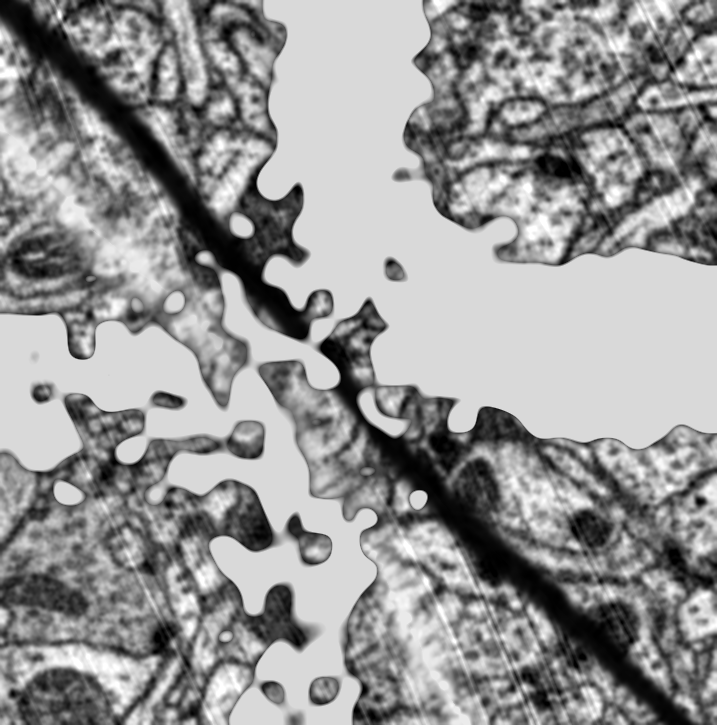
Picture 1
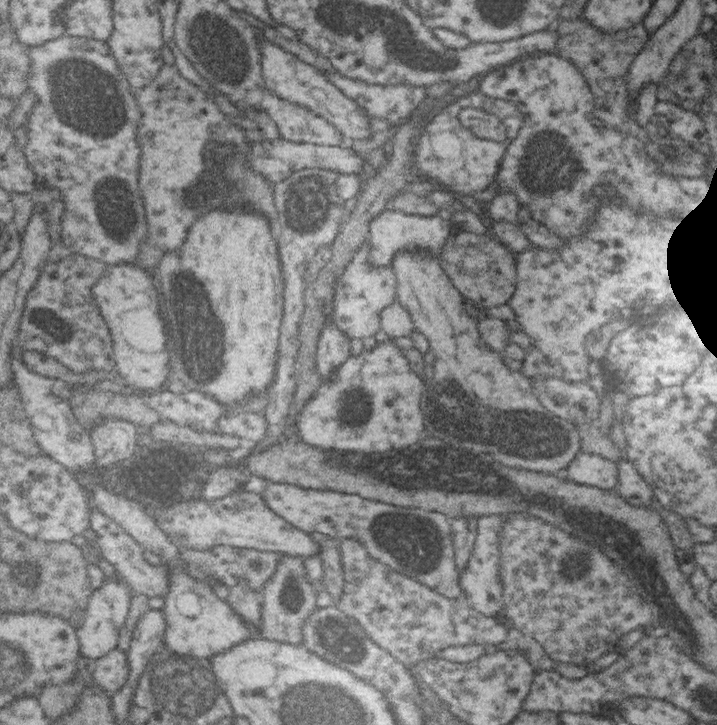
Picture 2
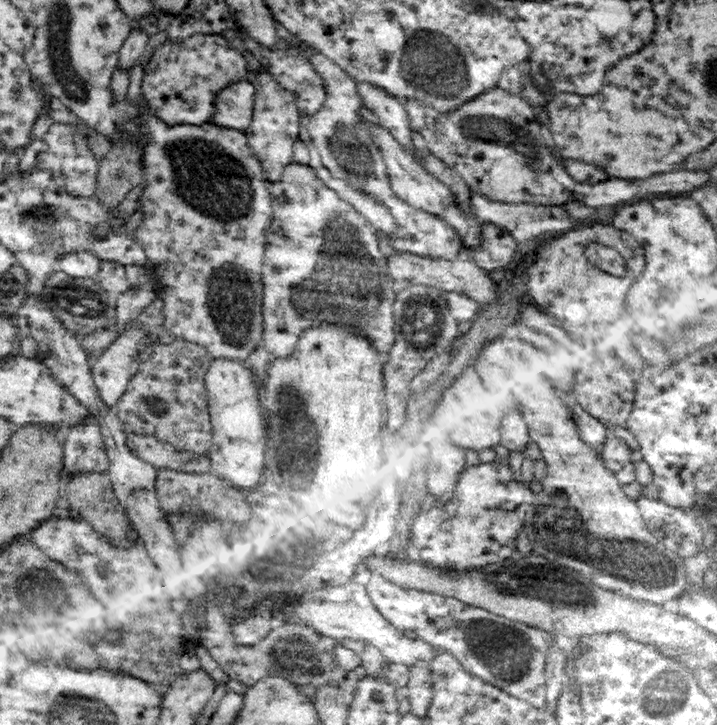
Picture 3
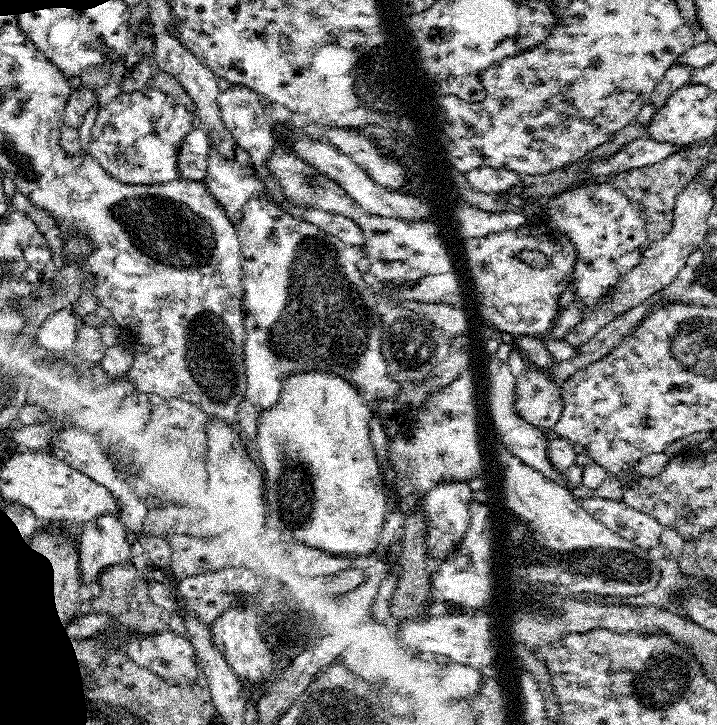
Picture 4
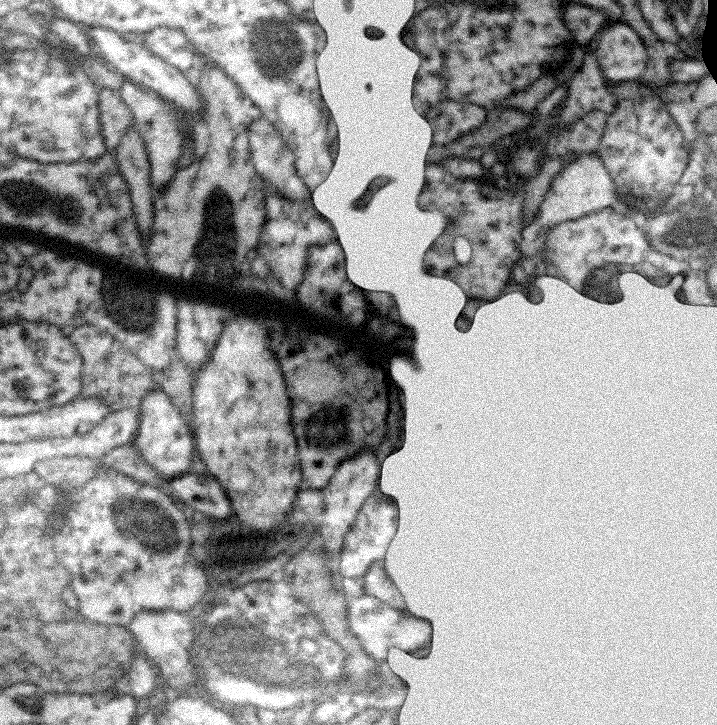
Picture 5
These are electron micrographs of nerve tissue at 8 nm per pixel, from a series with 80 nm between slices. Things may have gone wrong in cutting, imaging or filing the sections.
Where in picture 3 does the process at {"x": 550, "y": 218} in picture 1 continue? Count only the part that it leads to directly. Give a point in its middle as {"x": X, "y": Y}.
{"x": 584, "y": 299}

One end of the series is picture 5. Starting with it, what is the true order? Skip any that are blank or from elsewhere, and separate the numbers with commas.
5, 1, 4, 3, 2

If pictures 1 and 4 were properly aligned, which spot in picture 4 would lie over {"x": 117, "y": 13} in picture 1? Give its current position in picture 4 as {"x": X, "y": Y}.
{"x": 149, "y": 95}

